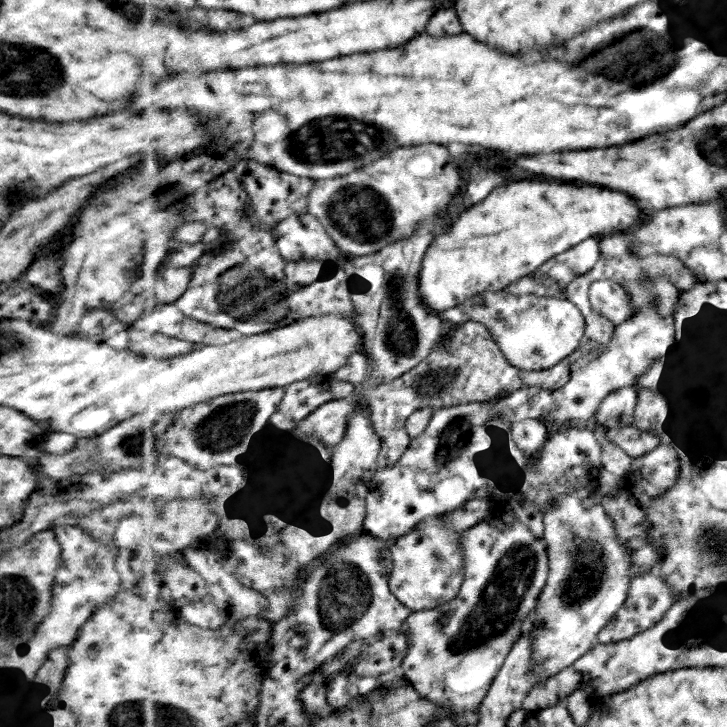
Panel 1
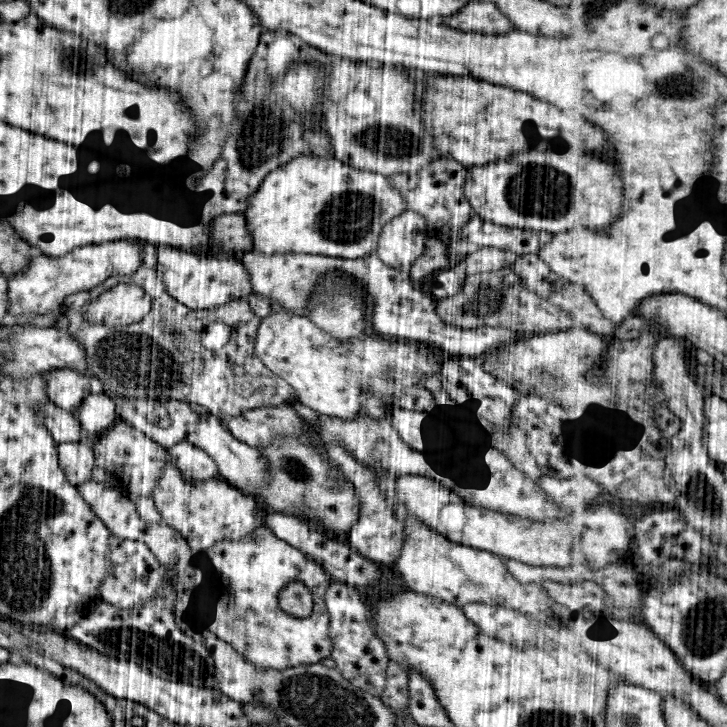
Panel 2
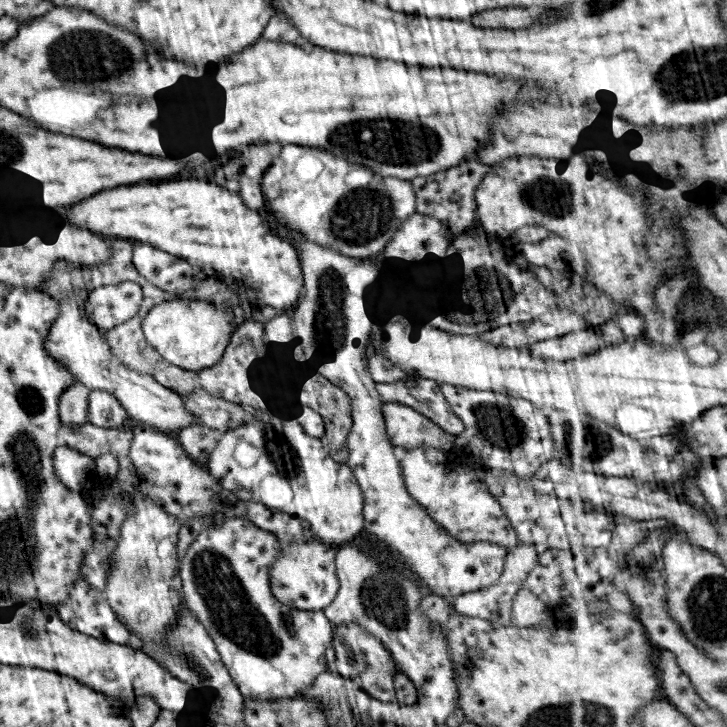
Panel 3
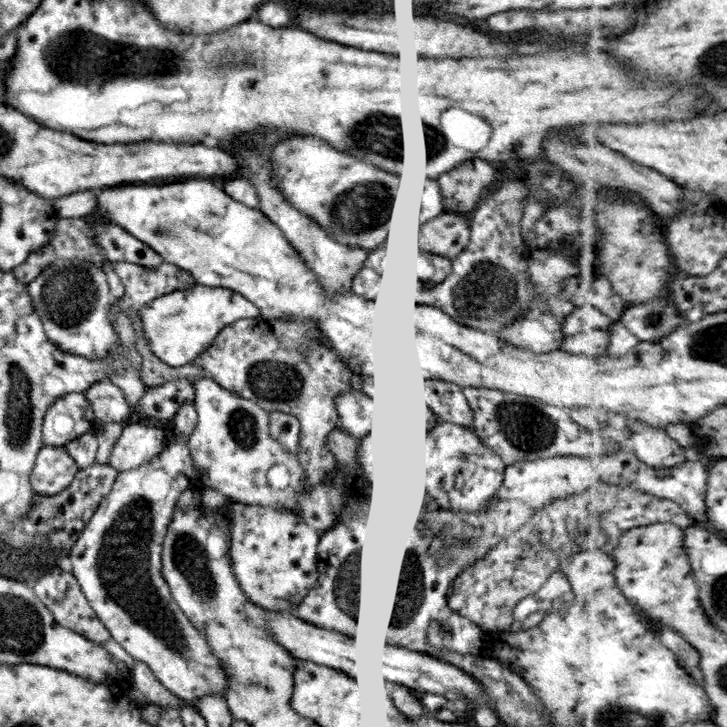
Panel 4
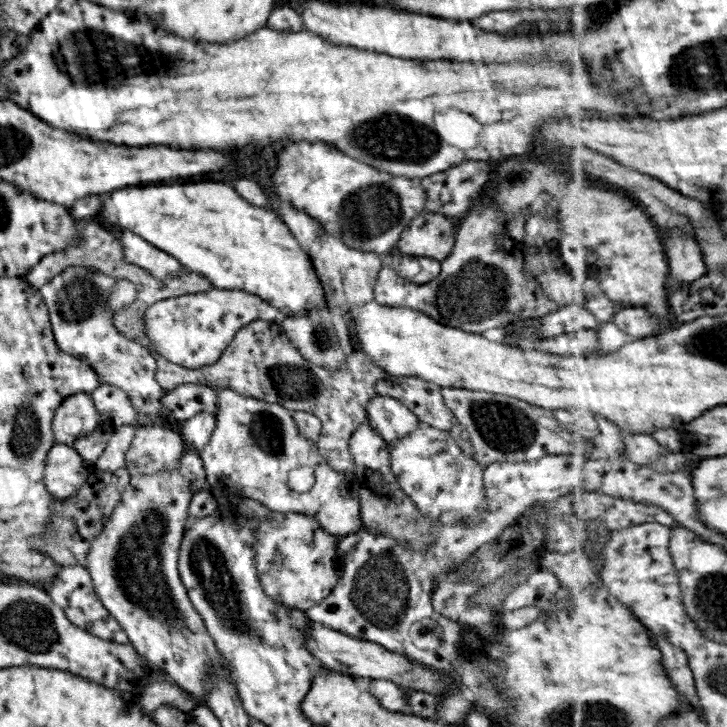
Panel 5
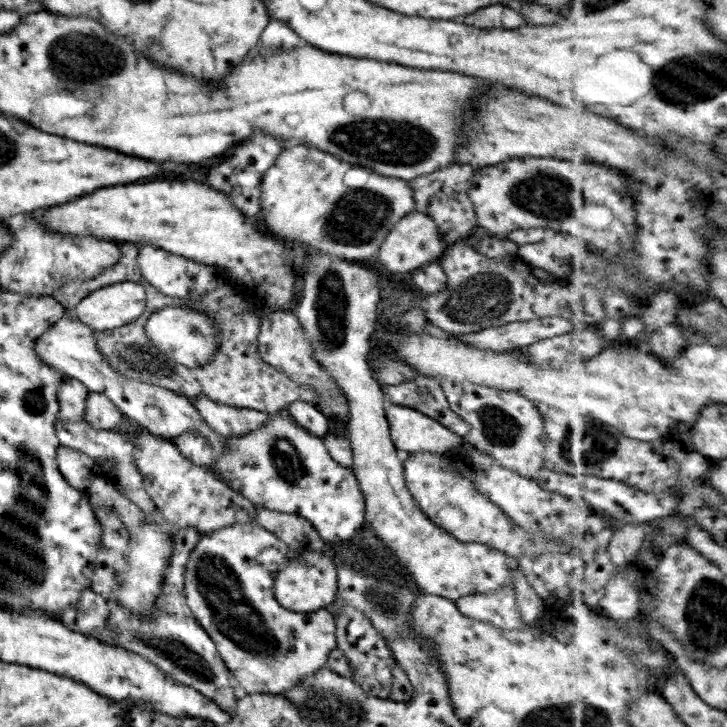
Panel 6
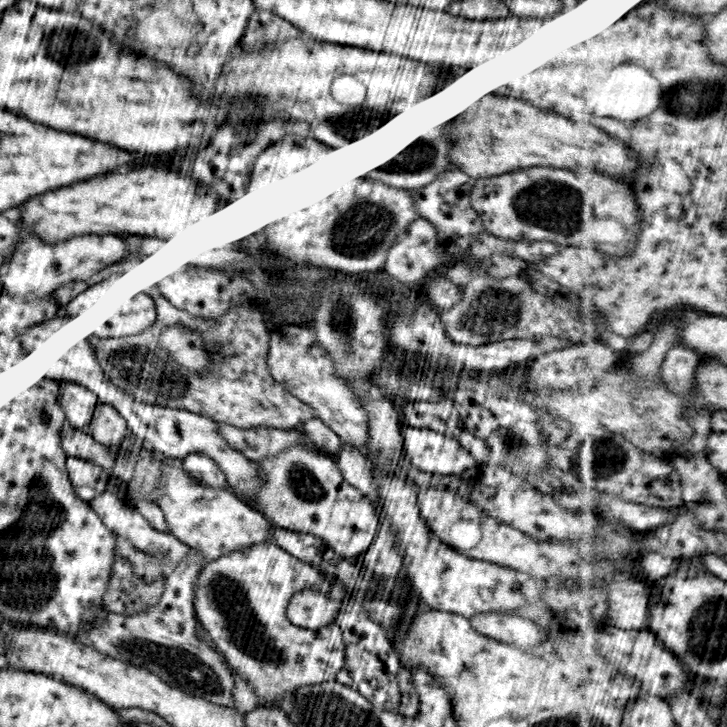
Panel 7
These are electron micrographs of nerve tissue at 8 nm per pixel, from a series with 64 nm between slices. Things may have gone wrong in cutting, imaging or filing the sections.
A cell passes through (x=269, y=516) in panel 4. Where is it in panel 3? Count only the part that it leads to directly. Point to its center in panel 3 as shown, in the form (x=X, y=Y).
(x=303, y=578)

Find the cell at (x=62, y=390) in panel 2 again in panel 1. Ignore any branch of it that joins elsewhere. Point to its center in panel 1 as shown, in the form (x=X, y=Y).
(x=652, y=414)

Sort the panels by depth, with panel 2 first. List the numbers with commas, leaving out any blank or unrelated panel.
2, 7, 6, 3, 1, 5, 4

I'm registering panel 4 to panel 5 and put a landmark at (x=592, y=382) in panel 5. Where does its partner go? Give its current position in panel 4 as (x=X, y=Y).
(x=604, y=383)

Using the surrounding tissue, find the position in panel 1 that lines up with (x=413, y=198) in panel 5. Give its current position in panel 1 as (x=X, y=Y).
(x=313, y=198)

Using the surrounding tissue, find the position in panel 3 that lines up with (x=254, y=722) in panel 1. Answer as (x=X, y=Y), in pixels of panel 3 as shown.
(x=472, y=722)

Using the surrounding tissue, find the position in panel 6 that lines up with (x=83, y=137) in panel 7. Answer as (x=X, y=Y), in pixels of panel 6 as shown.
(x=91, y=148)

